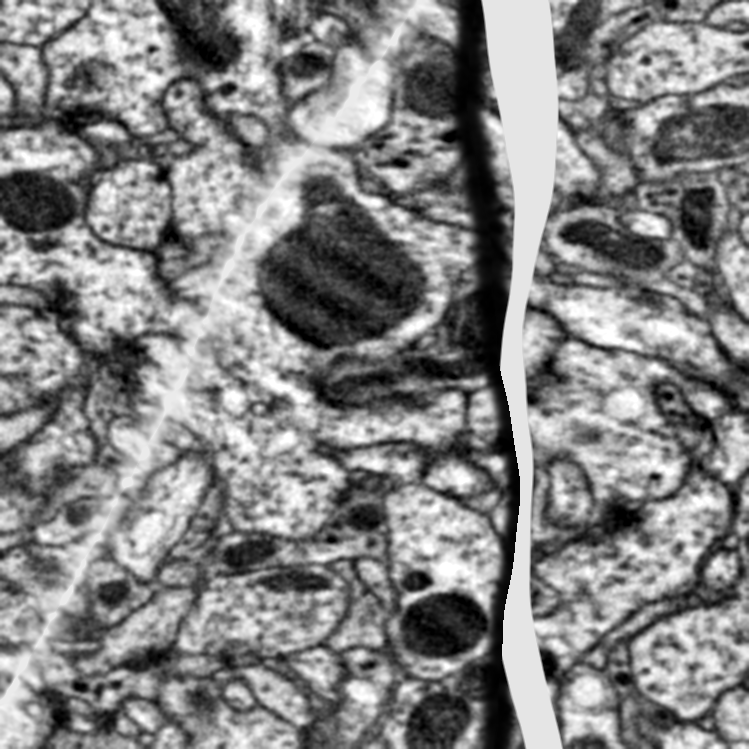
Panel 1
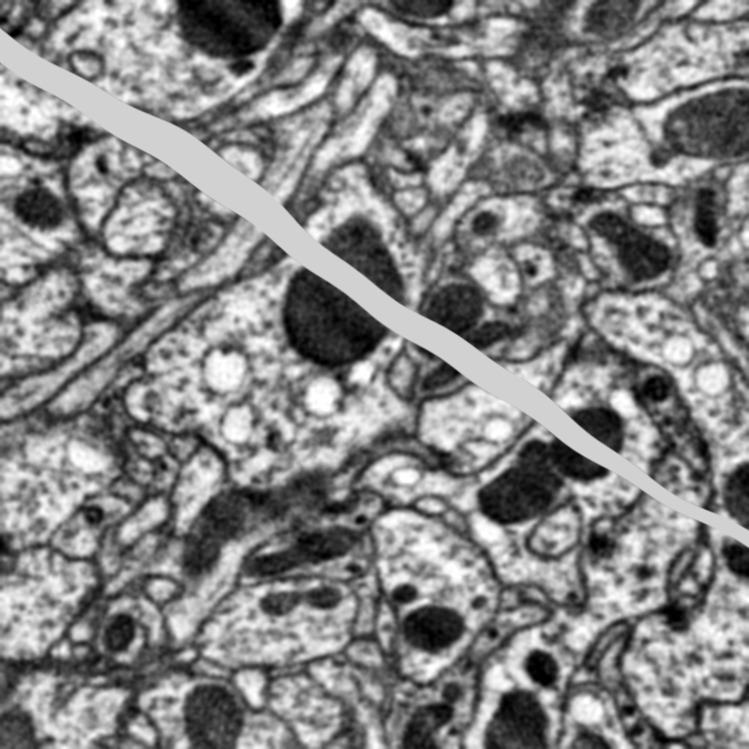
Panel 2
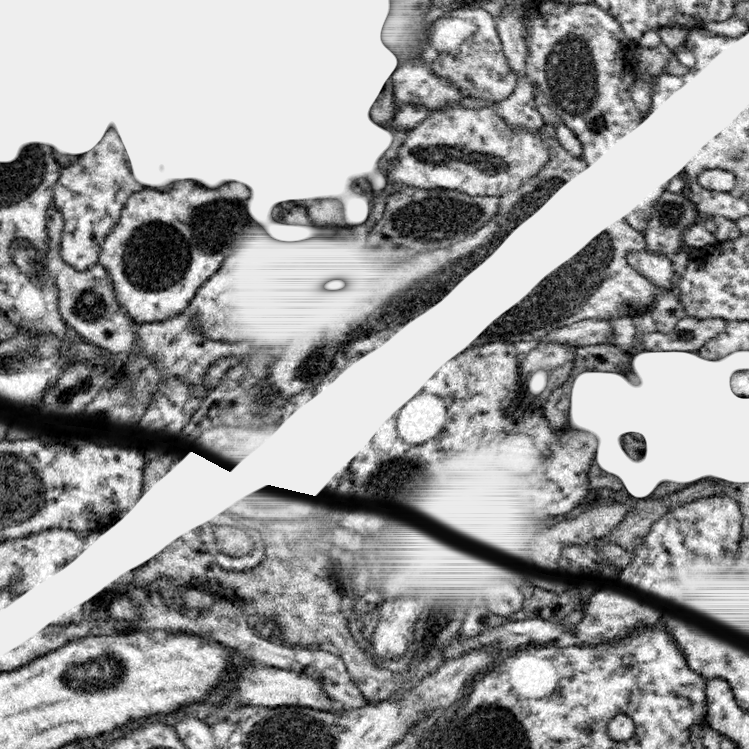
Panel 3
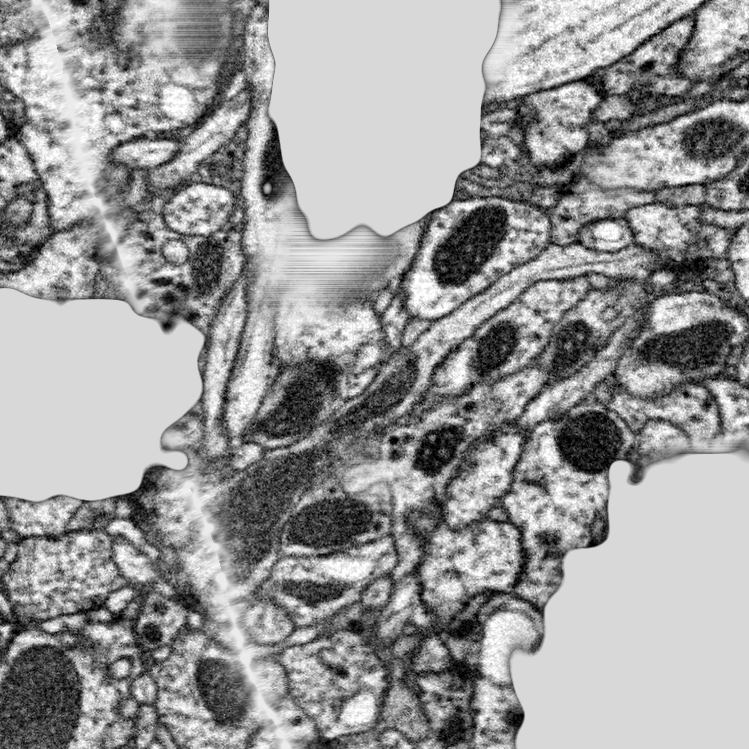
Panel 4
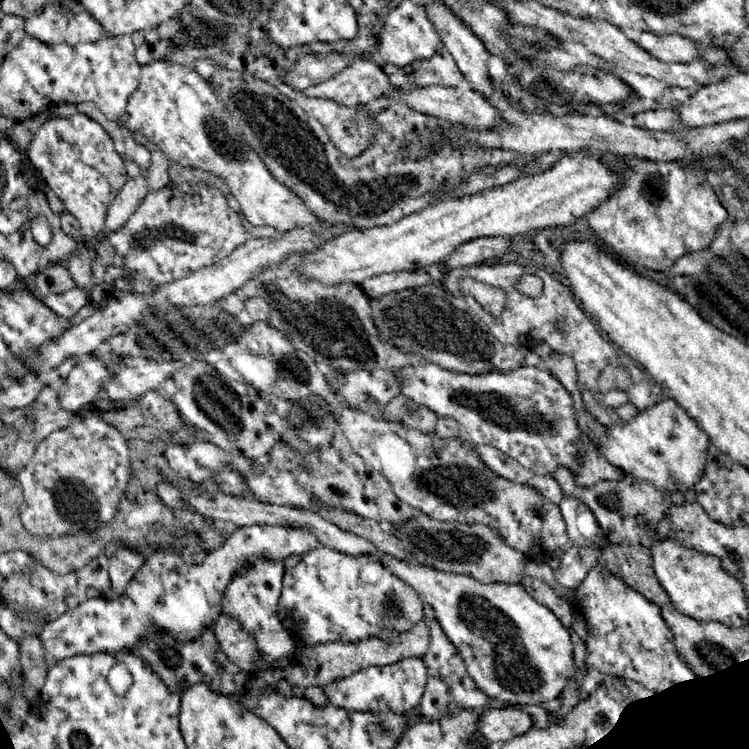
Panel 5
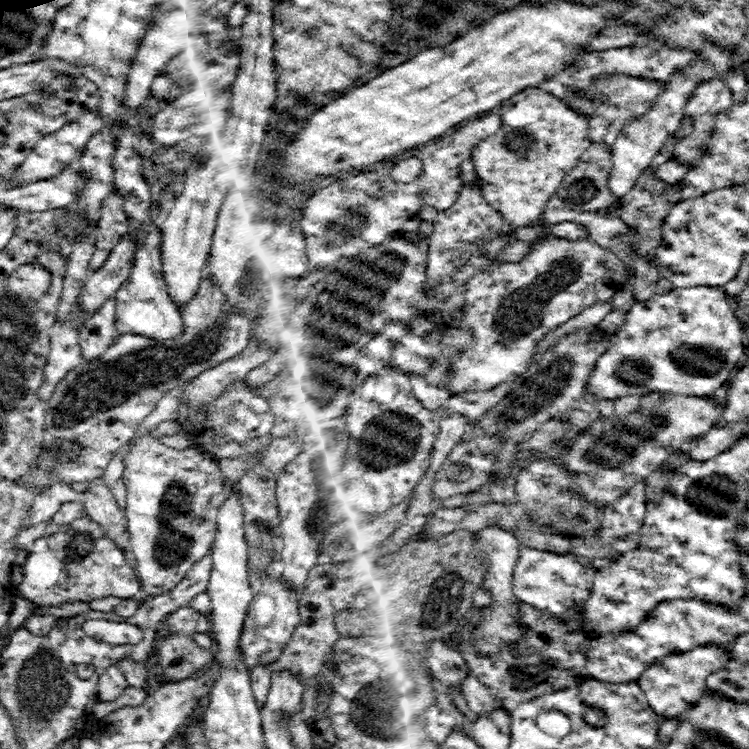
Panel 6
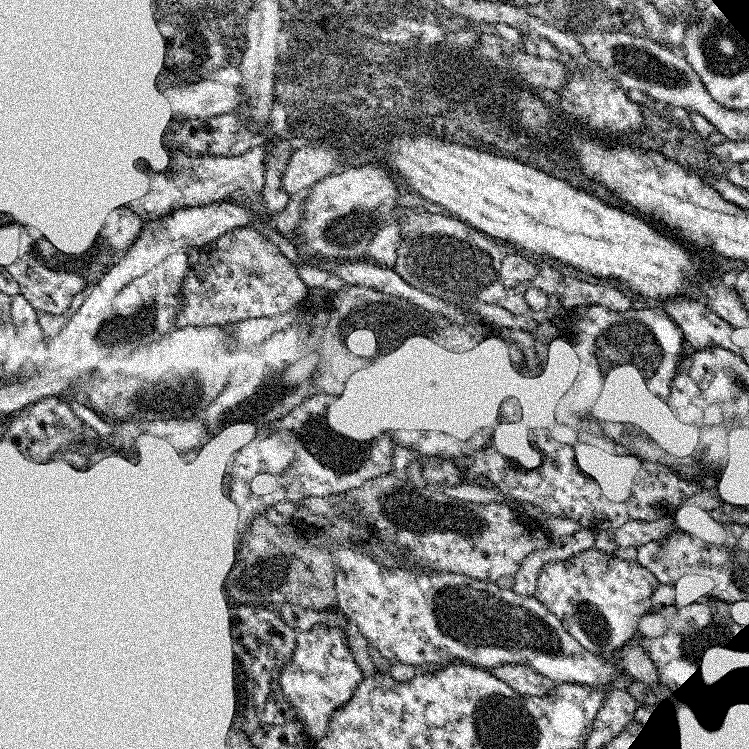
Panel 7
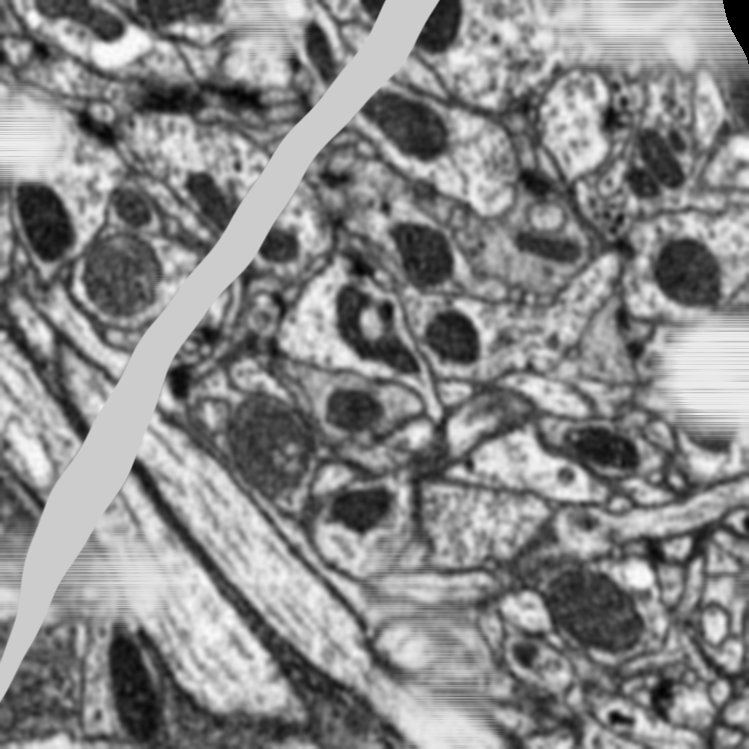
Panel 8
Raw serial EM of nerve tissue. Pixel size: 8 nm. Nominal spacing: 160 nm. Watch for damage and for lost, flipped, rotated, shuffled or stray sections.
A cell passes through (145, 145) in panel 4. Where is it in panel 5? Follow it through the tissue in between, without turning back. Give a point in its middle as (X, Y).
(469, 52)

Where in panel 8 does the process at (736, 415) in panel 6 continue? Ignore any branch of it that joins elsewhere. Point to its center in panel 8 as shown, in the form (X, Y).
(498, 39)

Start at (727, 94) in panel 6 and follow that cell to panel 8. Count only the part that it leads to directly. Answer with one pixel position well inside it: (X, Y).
(64, 166)

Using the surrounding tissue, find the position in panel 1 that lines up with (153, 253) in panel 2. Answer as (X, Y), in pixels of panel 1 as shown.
(135, 247)

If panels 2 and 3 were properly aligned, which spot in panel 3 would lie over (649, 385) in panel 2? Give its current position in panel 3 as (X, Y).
(94, 308)

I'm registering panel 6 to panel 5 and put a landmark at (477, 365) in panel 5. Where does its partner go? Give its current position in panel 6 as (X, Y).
(403, 266)

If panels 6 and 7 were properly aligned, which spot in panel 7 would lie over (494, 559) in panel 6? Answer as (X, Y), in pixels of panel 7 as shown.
(312, 594)

